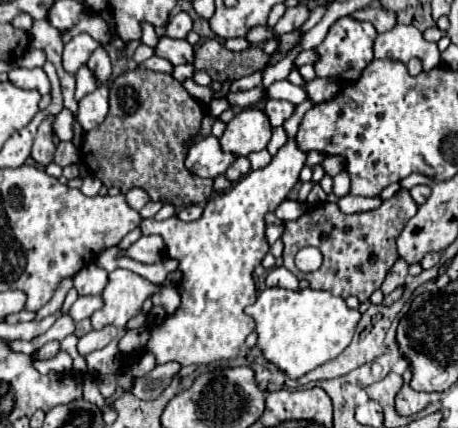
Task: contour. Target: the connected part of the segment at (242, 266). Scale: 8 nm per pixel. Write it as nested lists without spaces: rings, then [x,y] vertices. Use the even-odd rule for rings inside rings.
[[[290,139],[264,169],[250,171],[228,191],[206,201],[202,217],[184,223],[178,217],[166,221],[144,219],[140,223],[142,235],[160,235],[166,255],[178,261],[182,271],[176,289],[180,293],[180,307],[174,315],[166,315],[160,323],[148,329],[150,339],[146,351],[156,357],[156,363],[178,361],[180,365],[208,365],[220,359],[236,359],[244,339],[254,331],[256,323],[244,313],[256,301],[254,269],[270,251],[266,241],[264,215],[288,197],[304,167],[306,153],[296,149]]]

